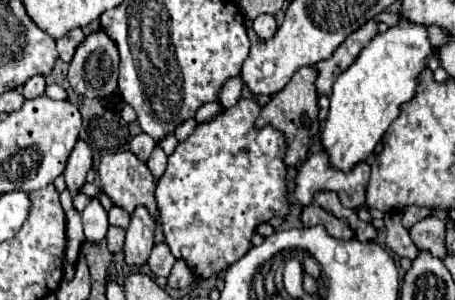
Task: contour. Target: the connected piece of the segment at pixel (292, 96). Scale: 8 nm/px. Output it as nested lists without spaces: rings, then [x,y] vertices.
[[[312,66],[300,68],[292,76],[292,80],[270,98],[270,102],[262,108],[262,112],[258,116],[256,126],[274,126],[276,130],[280,130],[286,136],[286,142],[288,142],[288,150],[286,150],[286,158],[284,158],[286,166],[300,166],[308,158],[312,138],[316,136],[316,118],[318,118],[318,110],[320,110],[316,86],[314,86],[316,78],[318,78],[316,68],[312,68]]]

